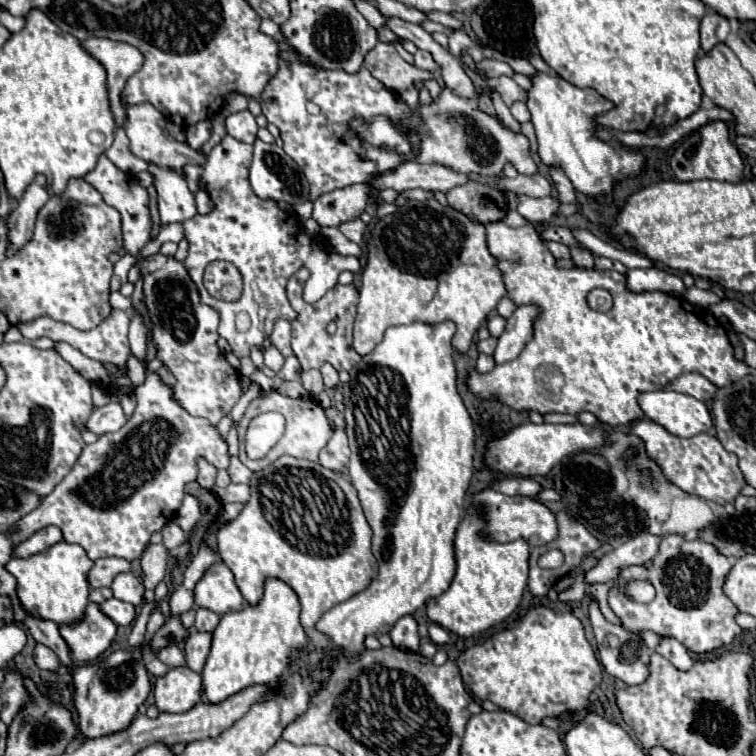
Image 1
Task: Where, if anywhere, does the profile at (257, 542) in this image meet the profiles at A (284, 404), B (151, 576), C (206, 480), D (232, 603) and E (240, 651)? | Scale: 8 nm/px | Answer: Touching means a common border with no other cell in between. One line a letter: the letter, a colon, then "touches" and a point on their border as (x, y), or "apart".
A: touches (286, 455)
B: apart
C: apart
D: touches (234, 579)
E: touches (296, 595)

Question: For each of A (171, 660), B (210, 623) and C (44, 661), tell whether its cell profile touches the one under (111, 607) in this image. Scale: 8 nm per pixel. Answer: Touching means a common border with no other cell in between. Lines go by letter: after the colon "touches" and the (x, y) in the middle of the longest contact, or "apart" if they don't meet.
A: apart
B: apart
C: apart

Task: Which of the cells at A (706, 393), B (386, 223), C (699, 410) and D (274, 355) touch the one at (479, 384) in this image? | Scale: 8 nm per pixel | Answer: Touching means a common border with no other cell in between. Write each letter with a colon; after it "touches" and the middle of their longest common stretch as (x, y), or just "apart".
A: touches (696, 373)
B: touches (497, 258)
C: touches (638, 398)
D: apart

